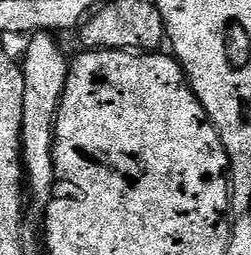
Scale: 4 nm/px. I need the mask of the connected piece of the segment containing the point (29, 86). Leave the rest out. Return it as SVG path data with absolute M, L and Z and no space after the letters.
M40 31L27 40L28 48L22 55L22 66L26 77L26 101L22 101L22 145L20 156L24 159L26 191L40 209L47 208L54 198L52 186L58 183L54 165L54 132L56 114L66 89L66 77L70 66L69 56L64 56L55 34Z

